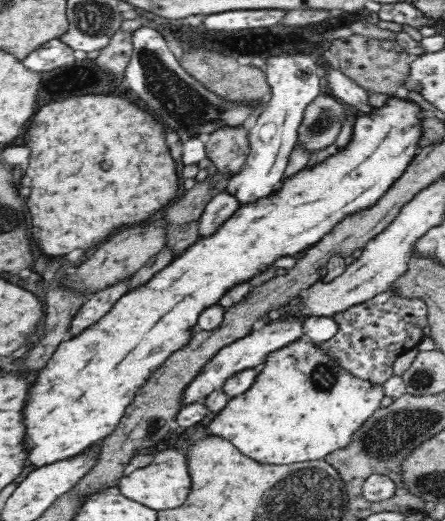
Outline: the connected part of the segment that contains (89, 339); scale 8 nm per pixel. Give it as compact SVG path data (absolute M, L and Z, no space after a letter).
M403 94L390 96L385 106L374 108L372 113L360 112L353 116L353 122L353 138L348 145L342 146L320 164L306 166L286 178L270 194L254 202L240 204L238 210L218 226L216 232L199 236L195 244L176 255L168 266L158 270L146 284L140 284L118 298L116 304L98 322L58 346L32 386L30 400L24 410L28 428L25 444L30 450L27 466L42 467L64 460L110 436L147 378L171 354L190 342L196 331L194 328L199 314L204 309L218 305L222 296L232 287L250 281L281 257L304 254L346 217L374 206L394 186L394 182L406 174L406 168L416 158L420 140L424 136L424 112L419 104Z

